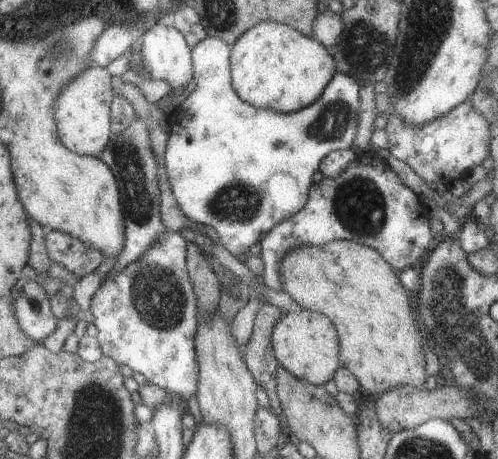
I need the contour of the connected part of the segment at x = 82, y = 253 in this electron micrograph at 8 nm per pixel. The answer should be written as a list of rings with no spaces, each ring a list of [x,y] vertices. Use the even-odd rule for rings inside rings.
[[[49,231],[45,235],[48,256],[54,264],[82,278],[94,272],[104,259],[95,248],[88,248],[66,232]]]

